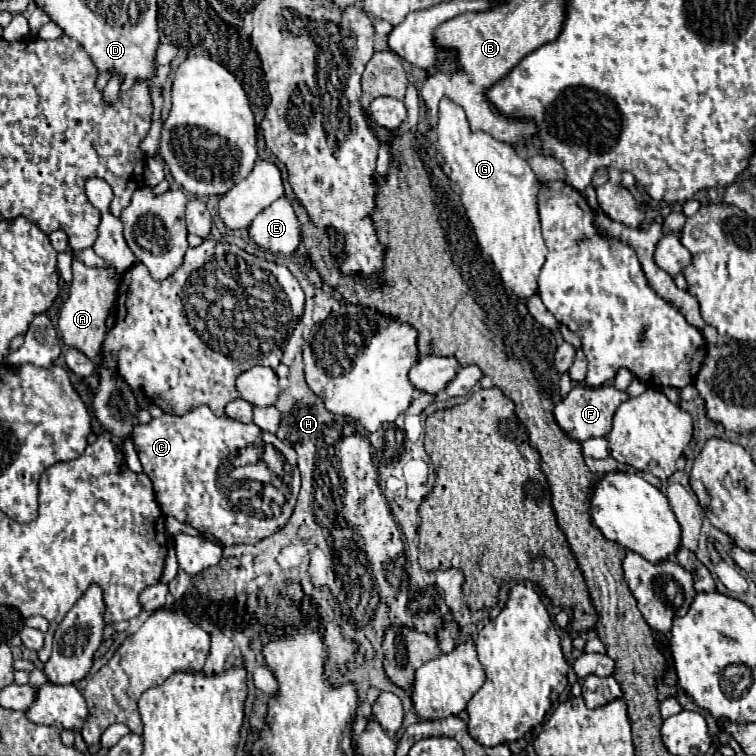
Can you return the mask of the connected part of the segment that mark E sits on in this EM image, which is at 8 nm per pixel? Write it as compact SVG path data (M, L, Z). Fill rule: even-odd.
M281 196L257 214L249 228L249 236L263 250L291 256L301 242L301 224L289 198Z

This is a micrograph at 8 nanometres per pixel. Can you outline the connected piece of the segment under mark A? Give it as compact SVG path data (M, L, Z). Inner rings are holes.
M73 260L73 282L69 286L69 298L59 312L59 332L67 346L81 350L87 358L97 362L105 340L105 318L117 300L117 270L113 266L89 268L79 260Z

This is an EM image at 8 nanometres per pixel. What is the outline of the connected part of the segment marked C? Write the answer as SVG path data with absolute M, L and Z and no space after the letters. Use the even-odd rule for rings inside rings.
M203 404L191 408L187 416L163 414L161 418L153 418L149 424L133 426L133 444L143 464L143 472L153 482L163 512L179 522L191 524L199 532L209 532L223 546L255 544L283 528L293 514L301 486L297 454L275 434L267 434L265 446L265 434L253 422L243 424L229 416L215 416L211 408Z

